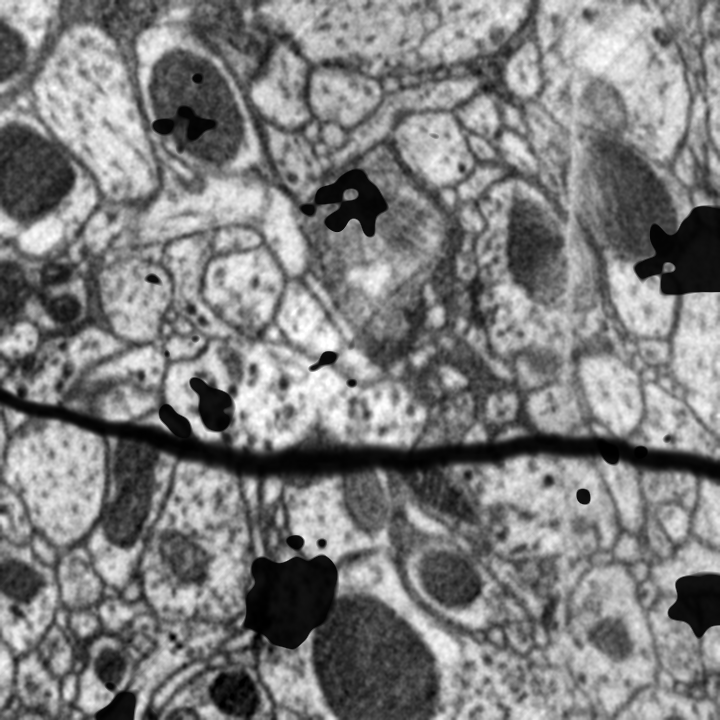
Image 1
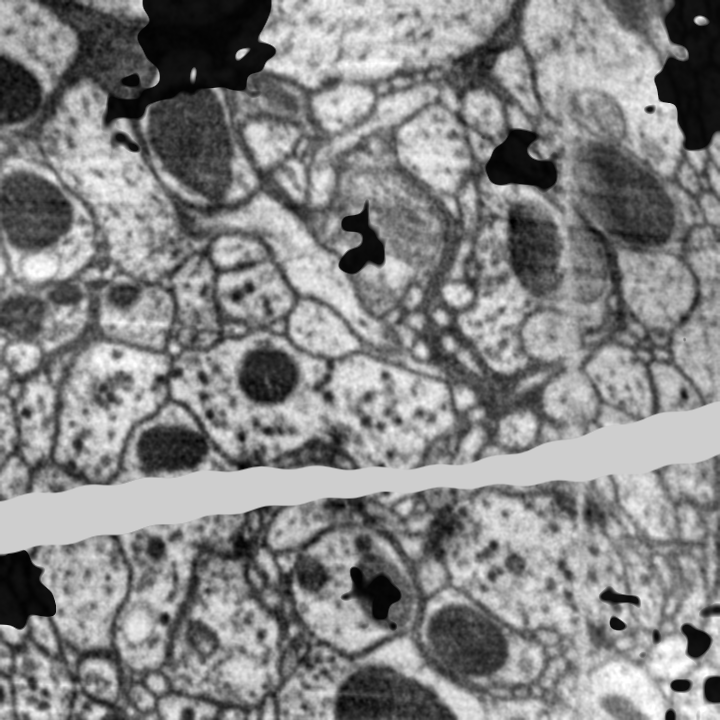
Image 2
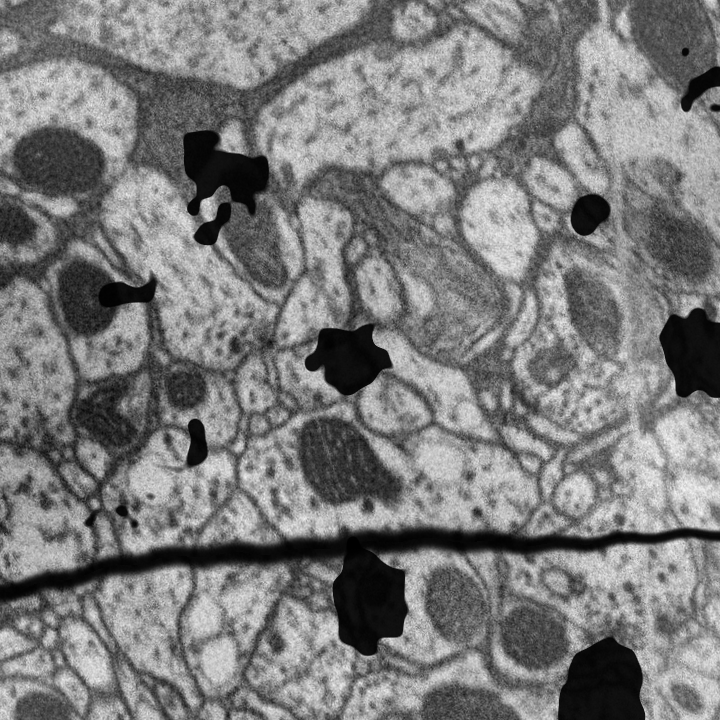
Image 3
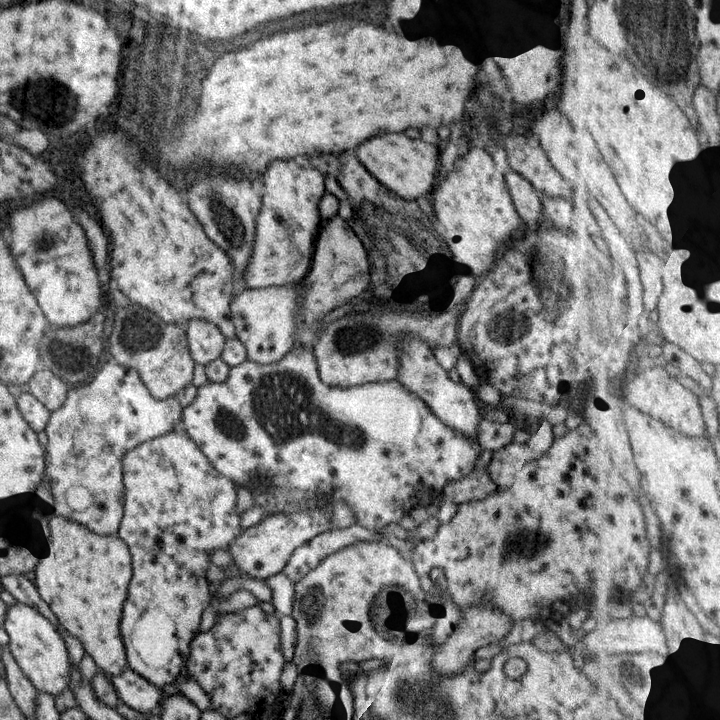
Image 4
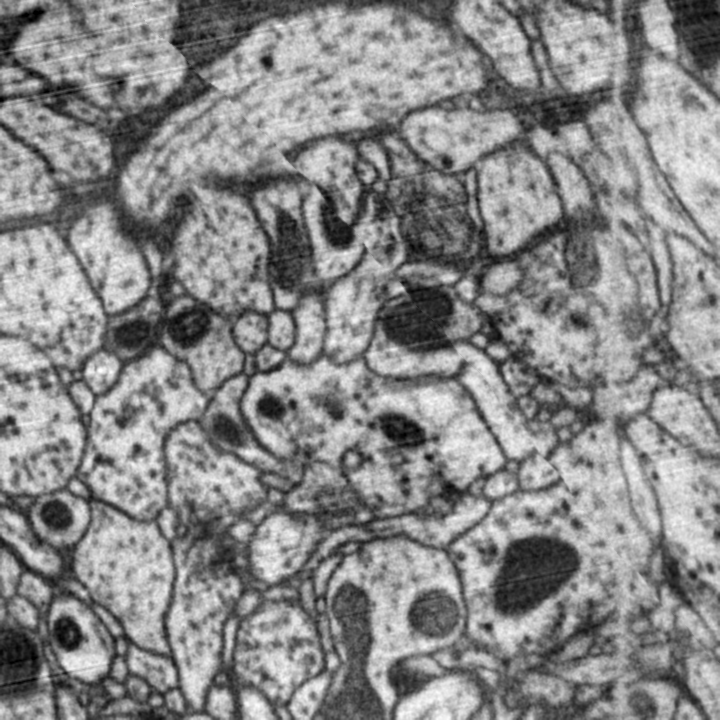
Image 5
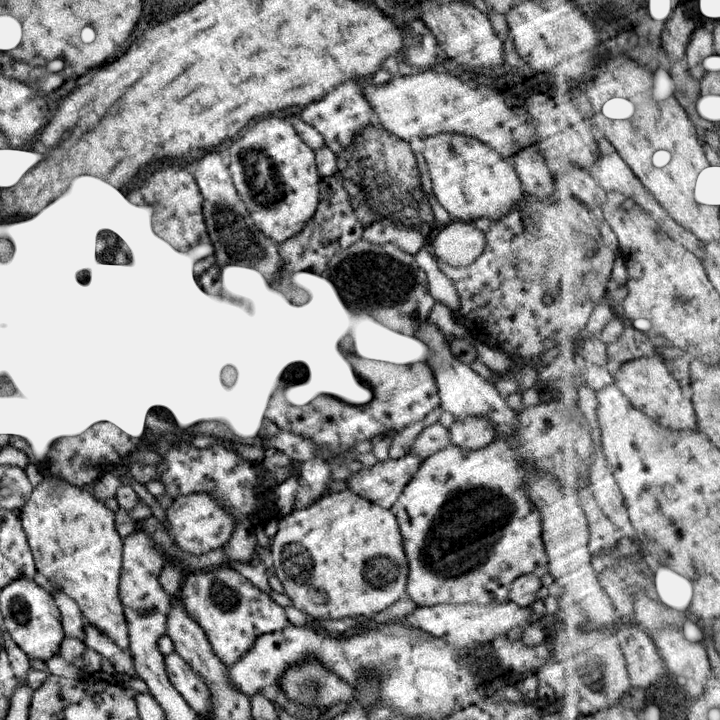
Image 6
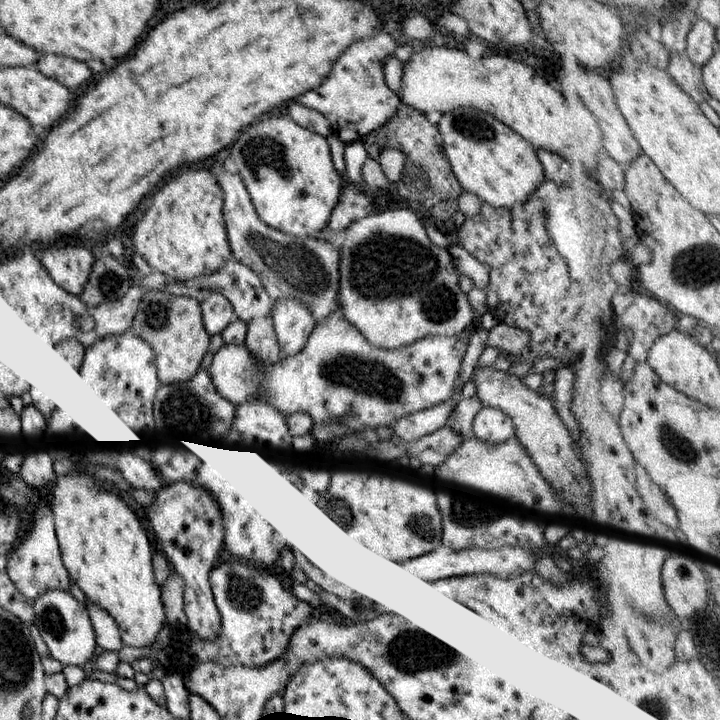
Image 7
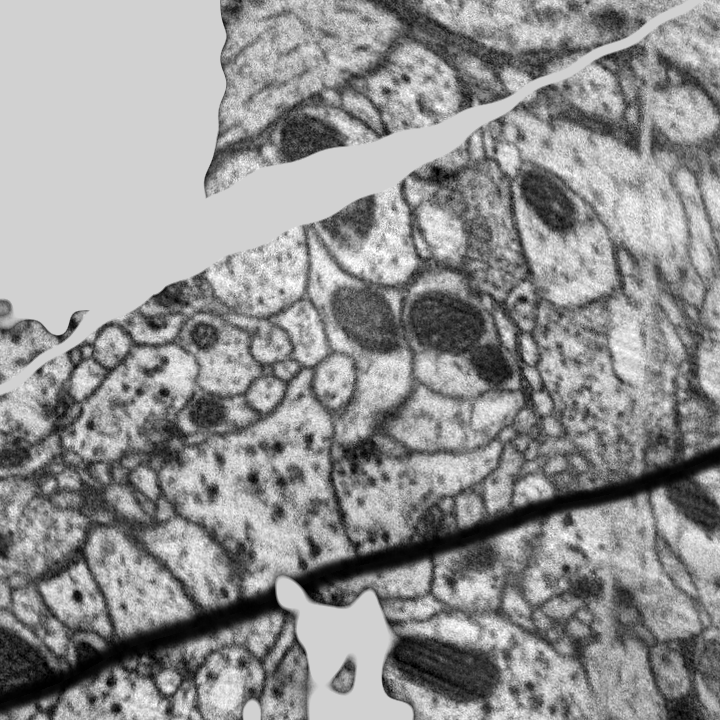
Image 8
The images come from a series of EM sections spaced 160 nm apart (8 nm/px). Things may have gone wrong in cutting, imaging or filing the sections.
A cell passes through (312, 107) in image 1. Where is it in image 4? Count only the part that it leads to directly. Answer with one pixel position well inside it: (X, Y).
(409, 168)

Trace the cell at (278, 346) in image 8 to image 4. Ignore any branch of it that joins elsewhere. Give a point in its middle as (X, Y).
(204, 342)

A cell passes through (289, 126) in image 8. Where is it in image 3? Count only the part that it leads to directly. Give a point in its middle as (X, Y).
(321, 303)

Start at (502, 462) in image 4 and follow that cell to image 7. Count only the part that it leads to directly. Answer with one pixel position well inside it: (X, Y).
(489, 424)

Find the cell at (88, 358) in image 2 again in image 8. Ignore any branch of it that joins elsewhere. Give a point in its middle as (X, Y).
(133, 411)

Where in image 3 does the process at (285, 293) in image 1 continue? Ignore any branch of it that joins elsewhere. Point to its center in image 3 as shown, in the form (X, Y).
(386, 404)

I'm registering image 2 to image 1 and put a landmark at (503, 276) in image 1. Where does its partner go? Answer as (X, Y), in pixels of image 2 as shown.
(503, 269)

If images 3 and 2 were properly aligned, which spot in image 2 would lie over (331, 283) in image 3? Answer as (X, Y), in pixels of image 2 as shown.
(277, 210)

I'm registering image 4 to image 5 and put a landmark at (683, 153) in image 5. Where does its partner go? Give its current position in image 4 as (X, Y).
(648, 174)

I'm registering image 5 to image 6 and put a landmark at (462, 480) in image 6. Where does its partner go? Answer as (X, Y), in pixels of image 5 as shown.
(517, 532)

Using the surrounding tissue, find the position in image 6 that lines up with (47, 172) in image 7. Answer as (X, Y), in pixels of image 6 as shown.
(29, 178)

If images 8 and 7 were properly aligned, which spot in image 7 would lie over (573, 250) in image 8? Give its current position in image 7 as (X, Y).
(506, 176)

